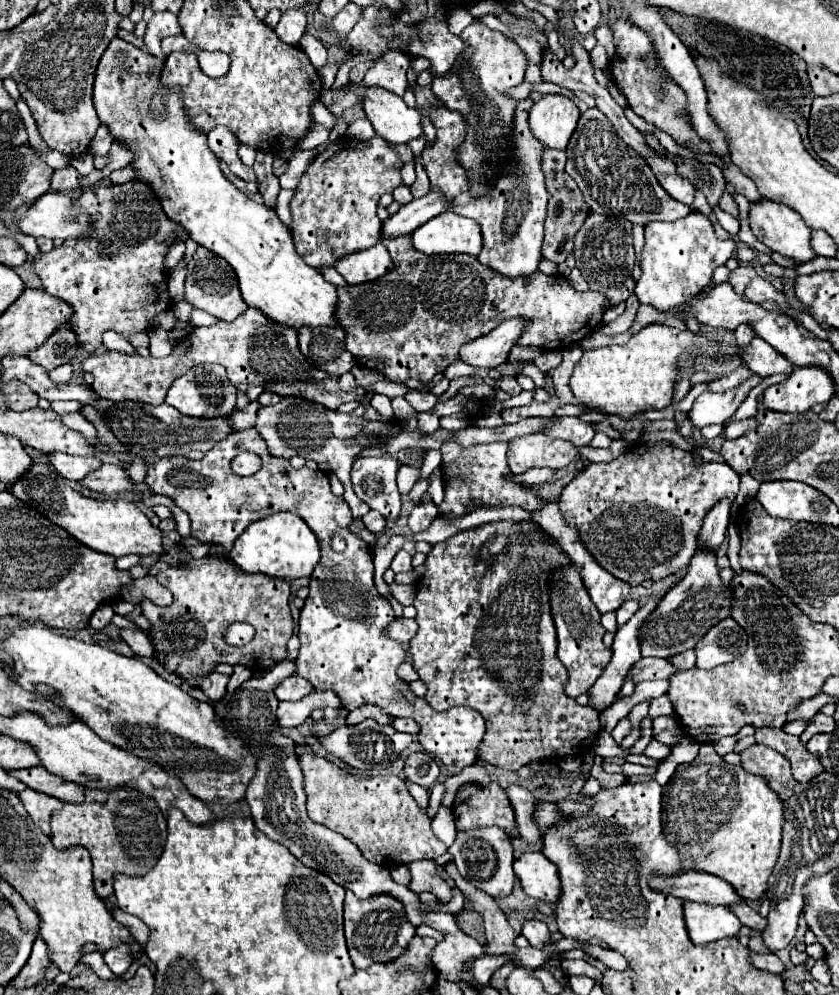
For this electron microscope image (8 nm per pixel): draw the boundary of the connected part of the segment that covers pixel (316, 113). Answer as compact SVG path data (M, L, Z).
M315 101L313 107L311 107L311 117L315 123L321 123L325 127L331 127L333 125L333 115L325 109L325 105L321 101Z

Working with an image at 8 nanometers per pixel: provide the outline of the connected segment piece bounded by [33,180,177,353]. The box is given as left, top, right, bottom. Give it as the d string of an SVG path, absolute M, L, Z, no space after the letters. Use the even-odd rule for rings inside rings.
M132 180L124 184L110 184L83 191L75 199L75 209L85 209L91 215L95 225L95 235L91 239L67 239L61 247L41 253L35 257L35 273L41 277L43 287L51 293L61 297L73 307L71 327L77 333L77 341L85 351L101 349L101 333L113 329L117 333L135 333L147 331L149 321L155 313L171 309L171 297L167 293L167 273L163 271L163 259L167 241L171 241L177 223L173 223L161 209L161 203L147 183Z

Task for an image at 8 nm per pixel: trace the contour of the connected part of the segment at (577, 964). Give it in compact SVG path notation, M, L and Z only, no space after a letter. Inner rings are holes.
M561 961L561 969L567 973L567 975L589 975L591 979L597 977L599 969L595 969L593 965L589 965L587 961Z

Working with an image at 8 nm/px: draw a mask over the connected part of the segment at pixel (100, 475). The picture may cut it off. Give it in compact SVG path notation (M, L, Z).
M101 465L97 471L89 473L81 481L87 489L105 493L105 495L115 495L121 491L131 491L135 487L133 479L127 475L127 469L121 465Z

